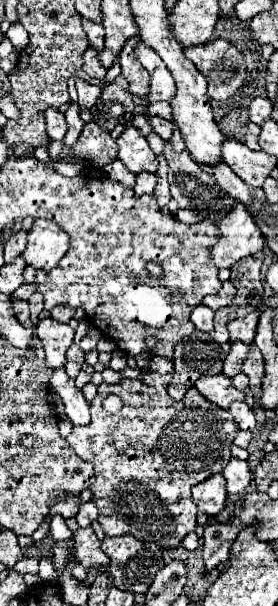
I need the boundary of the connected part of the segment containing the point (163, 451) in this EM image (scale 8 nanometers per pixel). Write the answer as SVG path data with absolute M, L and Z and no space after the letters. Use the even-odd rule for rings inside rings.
M142 370L136 380L124 378L118 384L100 384L98 394L90 404L92 422L88 426L74 426L66 438L74 452L94 466L96 480L90 490L92 500L100 510L98 522L106 536L134 534L140 540L156 542L160 548L180 546L180 540L196 528L198 510L192 502L190 488L212 474L222 472L232 460L230 446L238 432L232 414L208 402L196 388L190 388L182 400L173 400L166 392L170 376L172 374L162 376L152 370ZM108 394L118 394L122 398L124 406L118 414L110 414L102 408L102 400Z

